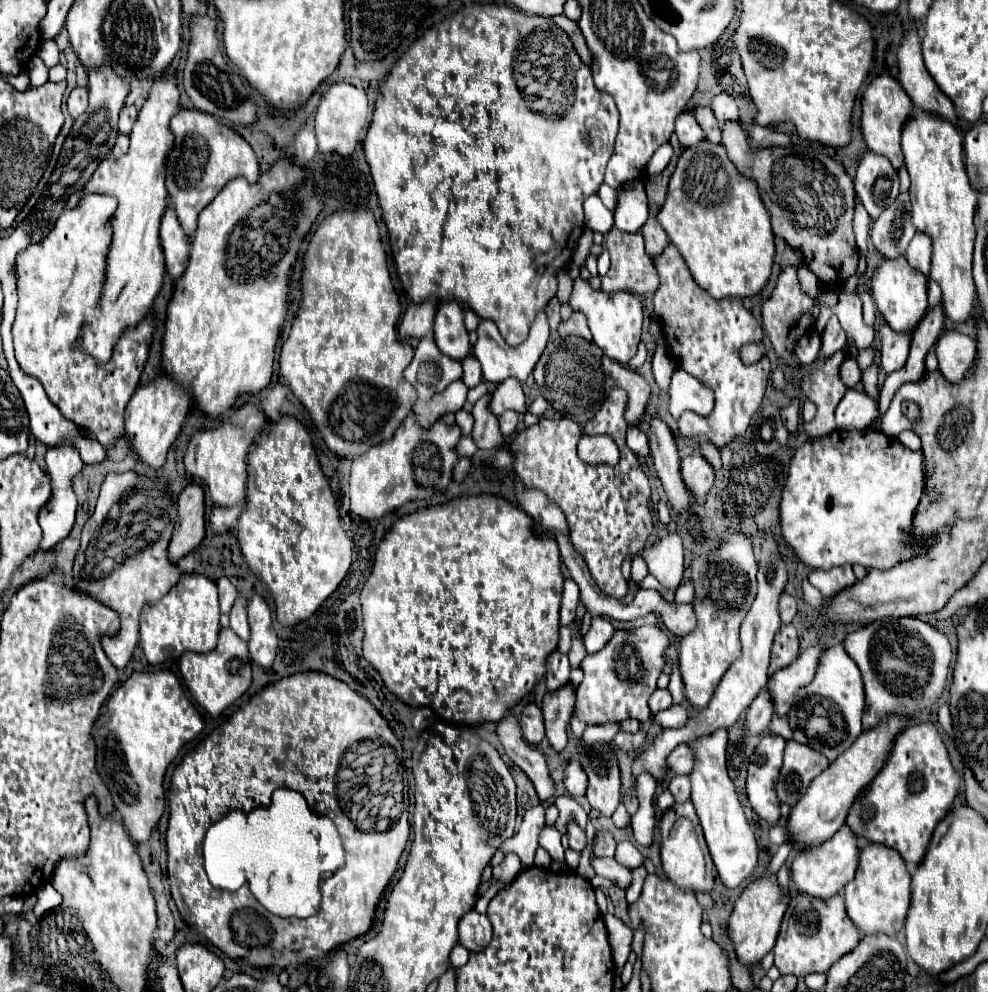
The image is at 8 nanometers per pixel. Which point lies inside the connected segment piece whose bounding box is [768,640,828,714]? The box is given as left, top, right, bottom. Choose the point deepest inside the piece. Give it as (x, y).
(785, 684)

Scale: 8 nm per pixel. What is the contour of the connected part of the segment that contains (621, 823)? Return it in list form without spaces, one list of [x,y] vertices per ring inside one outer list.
[[[622,802],[617,807],[614,816],[612,816],[612,820],[614,820],[614,826],[616,828],[630,826],[630,816],[628,816],[628,812]]]

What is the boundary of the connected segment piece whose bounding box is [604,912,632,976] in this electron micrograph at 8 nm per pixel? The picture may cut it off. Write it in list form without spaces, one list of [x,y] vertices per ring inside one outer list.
[[[606,912],[604,922],[608,928],[608,938],[612,946],[612,957],[614,960],[614,973],[620,976],[620,972],[627,962],[630,952],[632,952],[632,928],[618,920],[614,914]]]

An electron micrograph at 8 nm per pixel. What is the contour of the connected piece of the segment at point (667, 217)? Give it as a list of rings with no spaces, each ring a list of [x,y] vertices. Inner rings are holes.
[[[702,140],[696,148],[686,148],[682,152],[670,178],[668,196],[658,214],[658,222],[666,230],[670,242],[682,252],[698,286],[712,298],[750,298],[760,294],[768,284],[774,264],[774,232],[770,226],[770,214],[760,198],[758,184],[734,168],[724,146]]]

